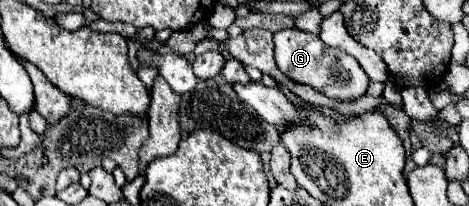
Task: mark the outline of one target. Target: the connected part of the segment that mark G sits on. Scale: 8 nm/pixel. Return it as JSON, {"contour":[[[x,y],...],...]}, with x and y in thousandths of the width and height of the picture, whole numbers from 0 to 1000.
{"contour":[[[599,141],[586,160],[582,199],[586,199],[591,325],[616,383],[625,383],[633,403],[667,413],[676,442],[693,451],[697,471],[714,471],[714,481],[748,481],[748,471],[778,461],[787,374],[778,364],[778,345],[770,335],[761,286],[753,286],[748,267],[740,267],[731,248],[701,257],[701,228],[680,189],[680,170],[650,160],[638,141]]]}

